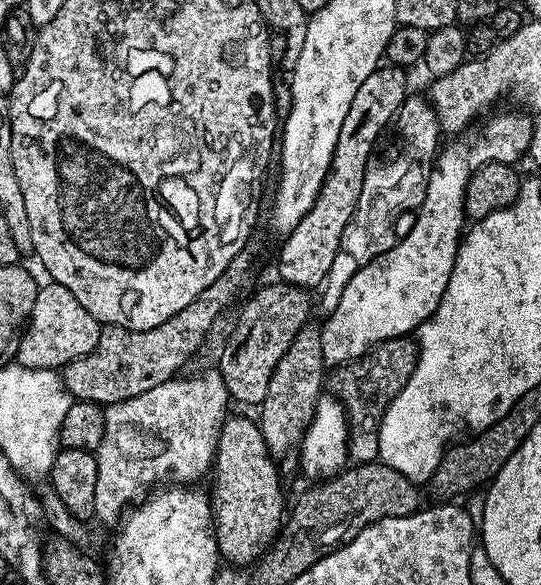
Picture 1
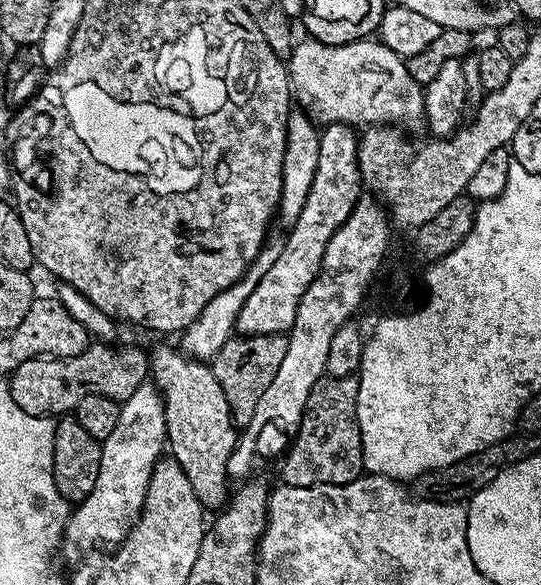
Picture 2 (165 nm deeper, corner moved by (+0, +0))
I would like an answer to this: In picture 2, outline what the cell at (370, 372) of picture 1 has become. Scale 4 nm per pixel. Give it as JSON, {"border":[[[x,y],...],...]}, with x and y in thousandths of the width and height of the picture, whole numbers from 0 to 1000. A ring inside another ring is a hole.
{"border":[[[593,643],[566,680],[566,701],[545,733],[547,754],[518,800],[518,814],[540,834],[577,834],[582,827],[619,831],[654,824],[673,807],[665,730],[658,721],[662,648],[647,643]]]}

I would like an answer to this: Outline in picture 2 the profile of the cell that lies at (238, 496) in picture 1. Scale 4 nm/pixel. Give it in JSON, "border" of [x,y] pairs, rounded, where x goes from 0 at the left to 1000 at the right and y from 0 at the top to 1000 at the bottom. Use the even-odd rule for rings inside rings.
{"border":[[[296,588],[277,602],[277,650],[288,658],[298,680],[303,682],[307,735],[311,737],[307,759],[314,768],[316,785],[329,790],[329,797],[344,810],[351,831],[359,831],[359,844],[377,868],[407,872],[416,867],[425,848],[421,791],[425,776],[436,768],[440,728],[429,718],[429,703],[418,687],[418,674],[410,674],[410,660],[403,653],[403,646],[396,646],[390,627],[383,621],[357,615],[353,609],[340,607],[338,600],[320,595]]]}

